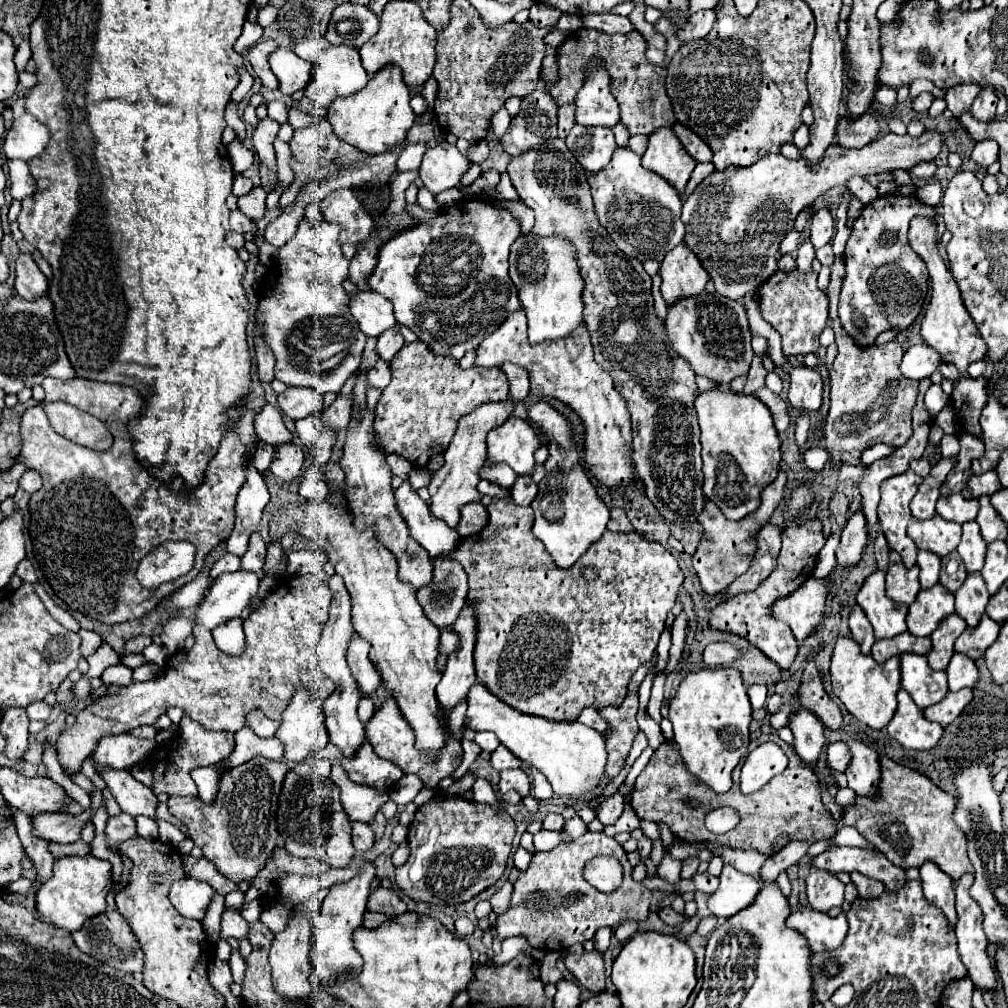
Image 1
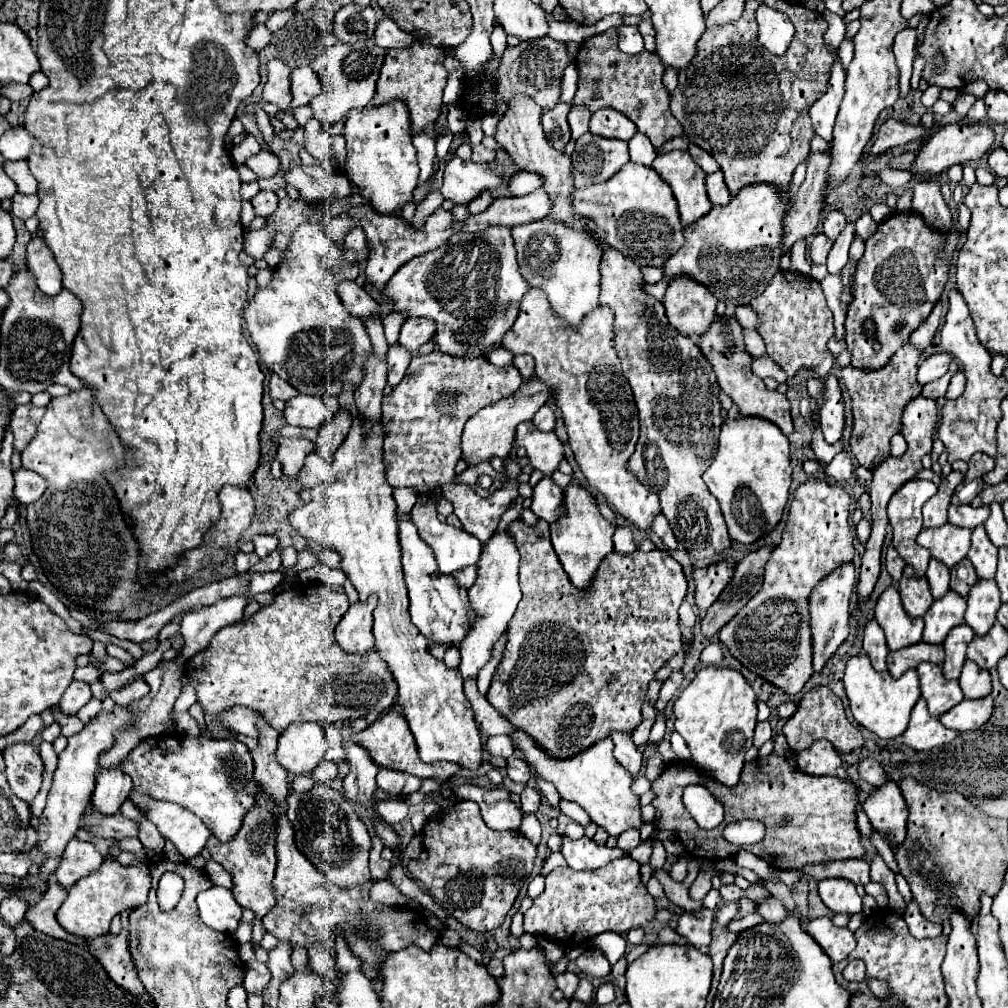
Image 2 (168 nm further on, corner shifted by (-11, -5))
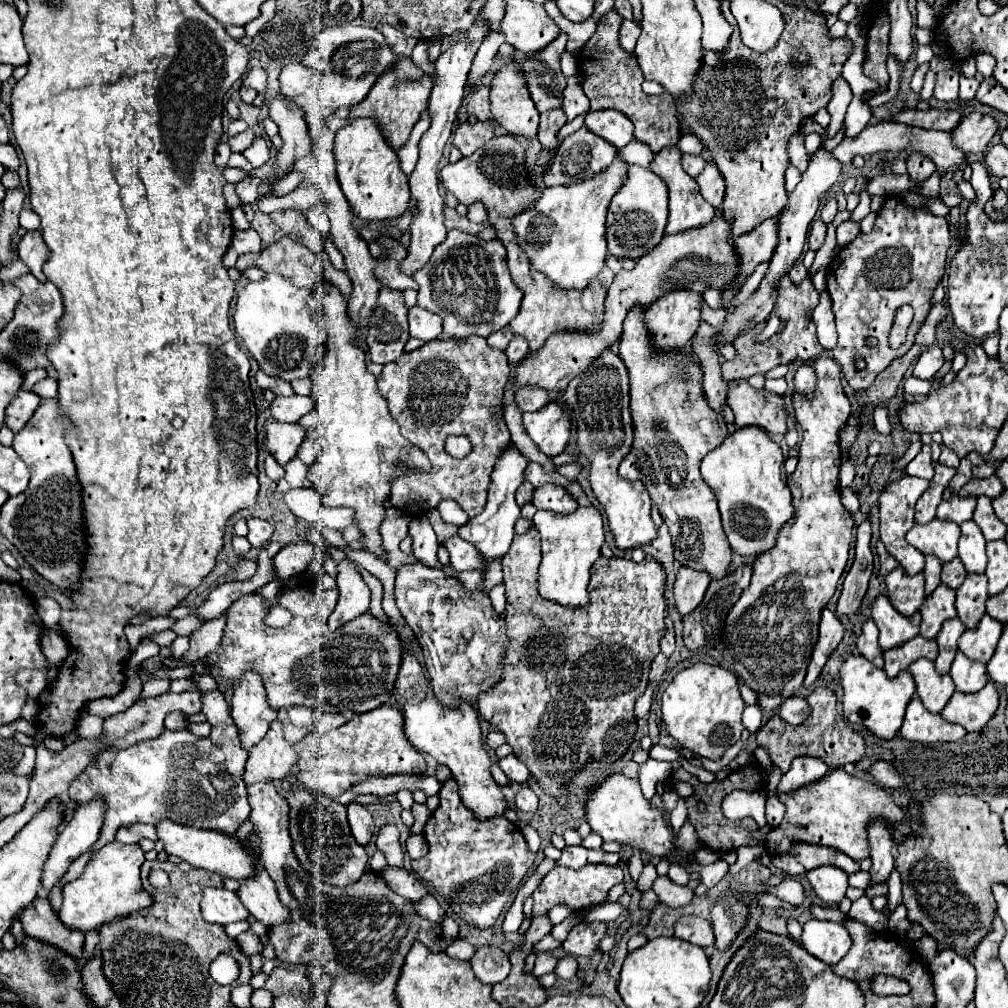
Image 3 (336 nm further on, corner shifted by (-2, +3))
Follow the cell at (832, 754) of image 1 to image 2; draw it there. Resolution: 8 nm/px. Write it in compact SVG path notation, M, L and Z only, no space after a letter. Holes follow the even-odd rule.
M871 758L859 762L859 764L857 764L857 772L859 772L859 776L861 776L865 782L869 782L869 784L873 784L873 786L883 786L883 784L889 780L887 774L885 774L885 770L879 766L879 762L877 762L877 760L871 760Z

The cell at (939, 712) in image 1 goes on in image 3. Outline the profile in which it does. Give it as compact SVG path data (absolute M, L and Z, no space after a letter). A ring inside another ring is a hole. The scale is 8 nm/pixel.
M988 682L980 692L976 694L960 694L954 692L954 696L948 700L940 716L946 722L962 724L968 732L982 730L986 722L994 716L998 708L998 690L992 682Z

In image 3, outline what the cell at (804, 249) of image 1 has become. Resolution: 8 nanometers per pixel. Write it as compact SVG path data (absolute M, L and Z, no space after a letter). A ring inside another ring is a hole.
M816 218L816 220L810 224L810 232L808 232L808 248L816 252L816 250L822 246L824 236L826 236L826 224L824 224L820 218Z

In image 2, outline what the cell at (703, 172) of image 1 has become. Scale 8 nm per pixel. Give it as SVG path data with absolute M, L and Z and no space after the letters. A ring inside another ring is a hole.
M713 172L707 176L707 194L709 194L709 200L713 202L713 206L725 206L729 204L729 190L723 182L723 174L721 172Z

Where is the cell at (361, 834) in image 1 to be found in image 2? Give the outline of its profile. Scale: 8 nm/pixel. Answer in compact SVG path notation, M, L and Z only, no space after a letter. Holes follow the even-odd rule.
M373 838L373 848L371 848L371 876L373 880L387 880L389 878L389 870L393 868L393 864L389 864L387 860L381 858L381 850L383 850L383 842L379 838Z

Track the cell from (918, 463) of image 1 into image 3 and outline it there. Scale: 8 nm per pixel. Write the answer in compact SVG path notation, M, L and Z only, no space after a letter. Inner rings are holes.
M928 444L922 446L922 450L918 452L918 456L908 462L908 466L904 468L906 474L914 474L914 476L922 476L926 480L930 480L934 476L934 460L932 460L932 448Z

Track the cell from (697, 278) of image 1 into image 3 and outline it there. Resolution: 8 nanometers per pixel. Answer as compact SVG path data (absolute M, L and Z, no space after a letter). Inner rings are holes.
M674 290L654 300L646 310L648 330L658 350L684 348L700 326L702 296L688 290Z

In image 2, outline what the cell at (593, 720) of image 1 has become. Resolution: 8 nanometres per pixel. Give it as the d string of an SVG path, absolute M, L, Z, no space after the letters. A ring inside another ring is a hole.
M615 732L611 736L611 740L615 742L615 750L613 750L615 760L621 766L625 766L631 774L639 774L641 772L641 766L643 766L643 754L637 752L637 746L633 744L631 736L625 736L621 732Z

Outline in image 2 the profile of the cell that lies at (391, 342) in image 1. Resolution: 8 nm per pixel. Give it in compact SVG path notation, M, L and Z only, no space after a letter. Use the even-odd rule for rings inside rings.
M407 318L401 326L399 344L409 352L417 352L423 344L427 344L435 336L435 322L429 318Z

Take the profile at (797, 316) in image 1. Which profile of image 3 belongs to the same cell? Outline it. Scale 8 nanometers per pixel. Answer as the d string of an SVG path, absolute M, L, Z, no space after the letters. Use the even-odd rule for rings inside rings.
M782 276L778 280L778 296L776 296L776 304L774 304L774 314L780 316L780 322L784 324L784 330L774 334L772 338L768 338L766 342L758 342L758 334L766 328L766 320L756 324L750 330L744 330L736 340L734 346L738 350L738 356L732 362L724 362L722 364L722 376L724 380L736 380L736 378L750 378L752 374L758 372L768 372L770 368L778 366L778 364L790 364L792 360L802 360L802 362L812 362L812 358L822 354L822 346L818 342L816 334L816 326L812 316L812 310L820 304L820 292L814 288L812 280L806 278L800 284L794 284L790 280L790 276Z

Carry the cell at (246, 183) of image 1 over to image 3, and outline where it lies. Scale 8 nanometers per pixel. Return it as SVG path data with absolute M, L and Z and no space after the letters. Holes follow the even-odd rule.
M224 168L224 178L230 182L230 184L238 184L242 180L248 178L248 172L240 170L240 168Z

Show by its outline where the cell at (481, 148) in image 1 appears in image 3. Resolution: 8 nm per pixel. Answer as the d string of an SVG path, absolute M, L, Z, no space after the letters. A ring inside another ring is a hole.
M476 122L476 124L460 124L454 132L454 146L462 152L462 156L474 154L494 136L494 128L490 122Z

